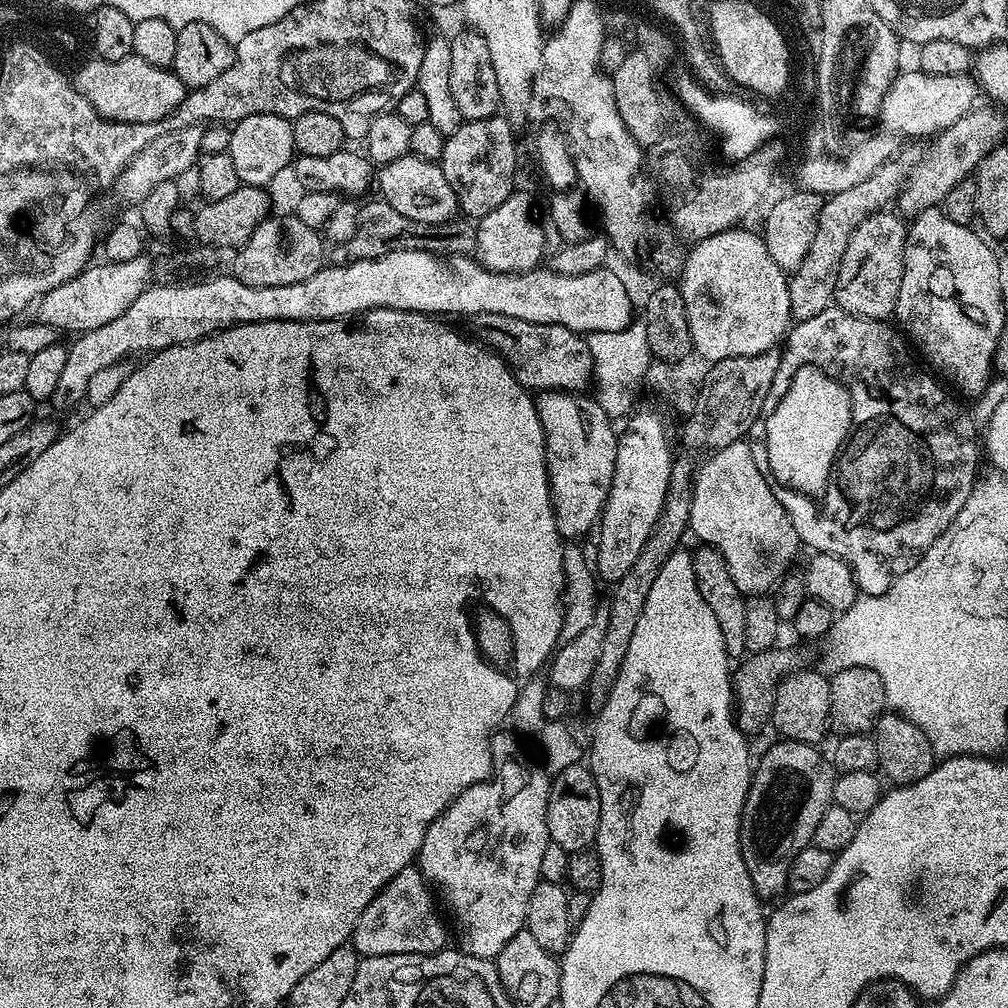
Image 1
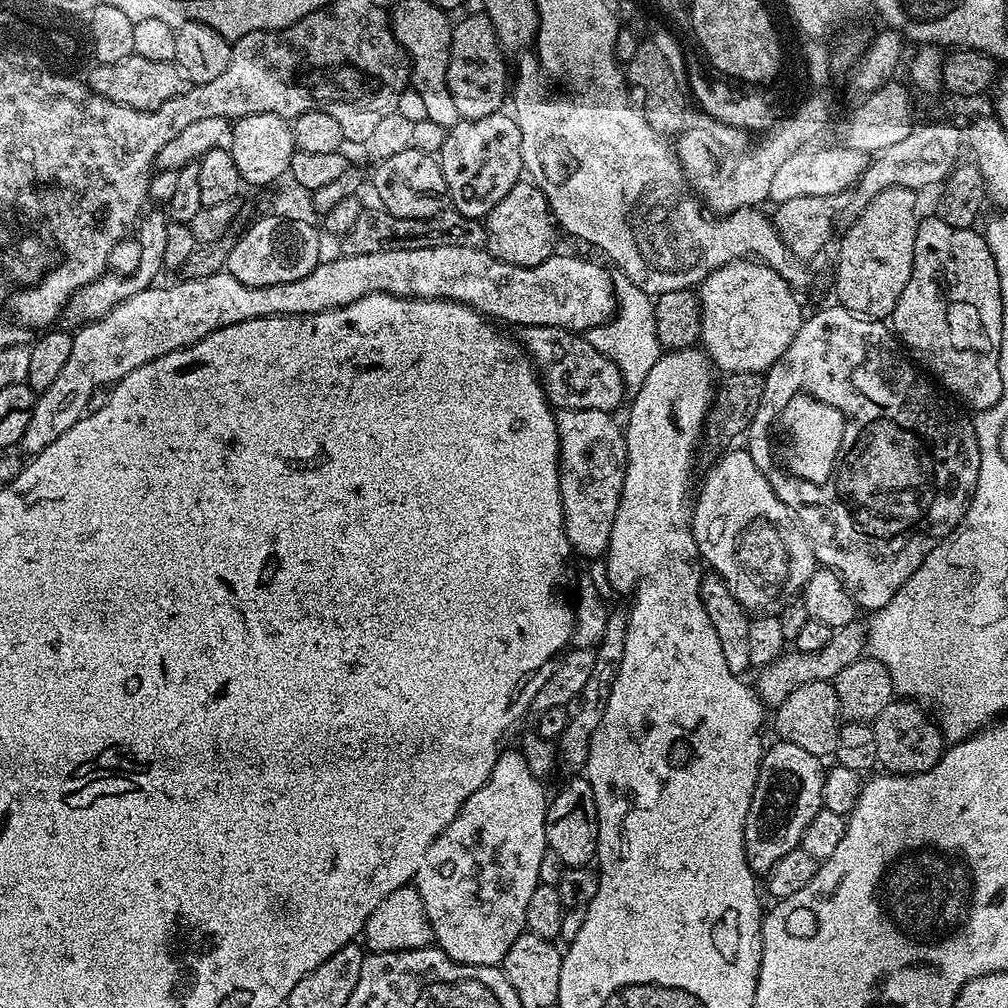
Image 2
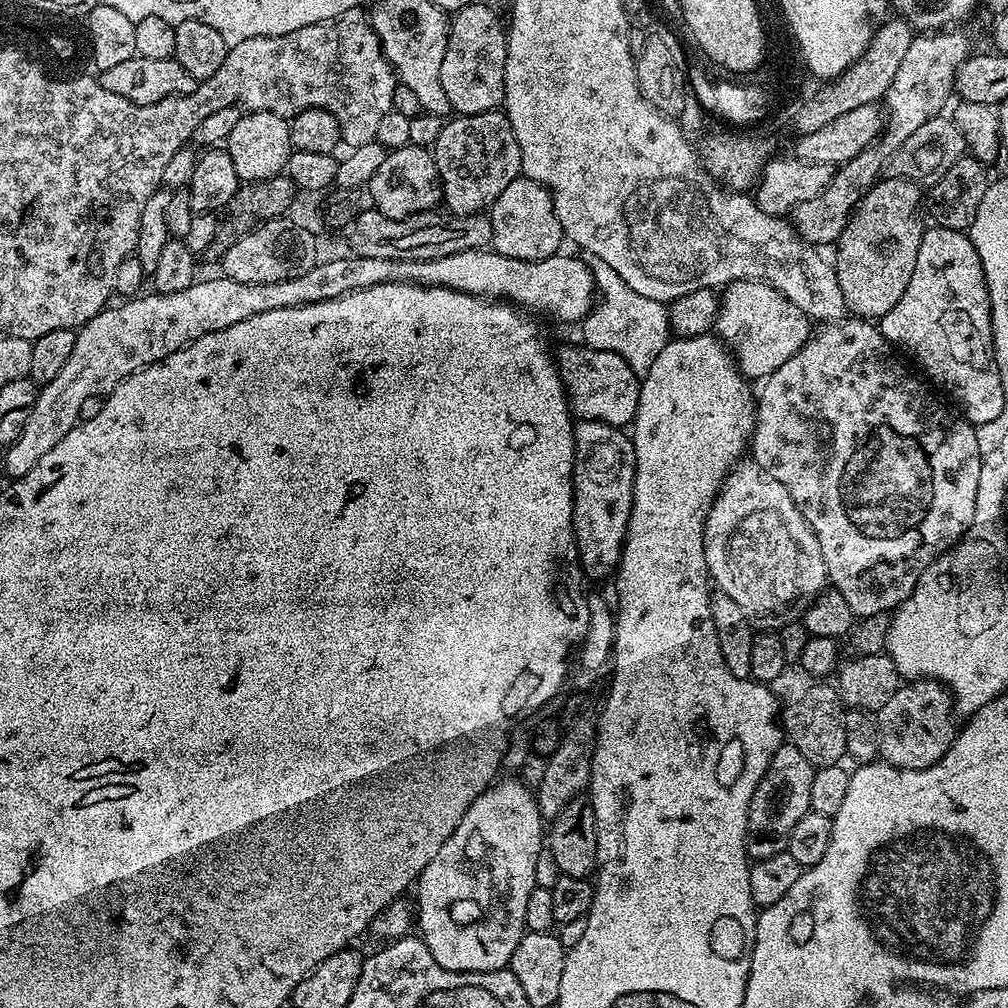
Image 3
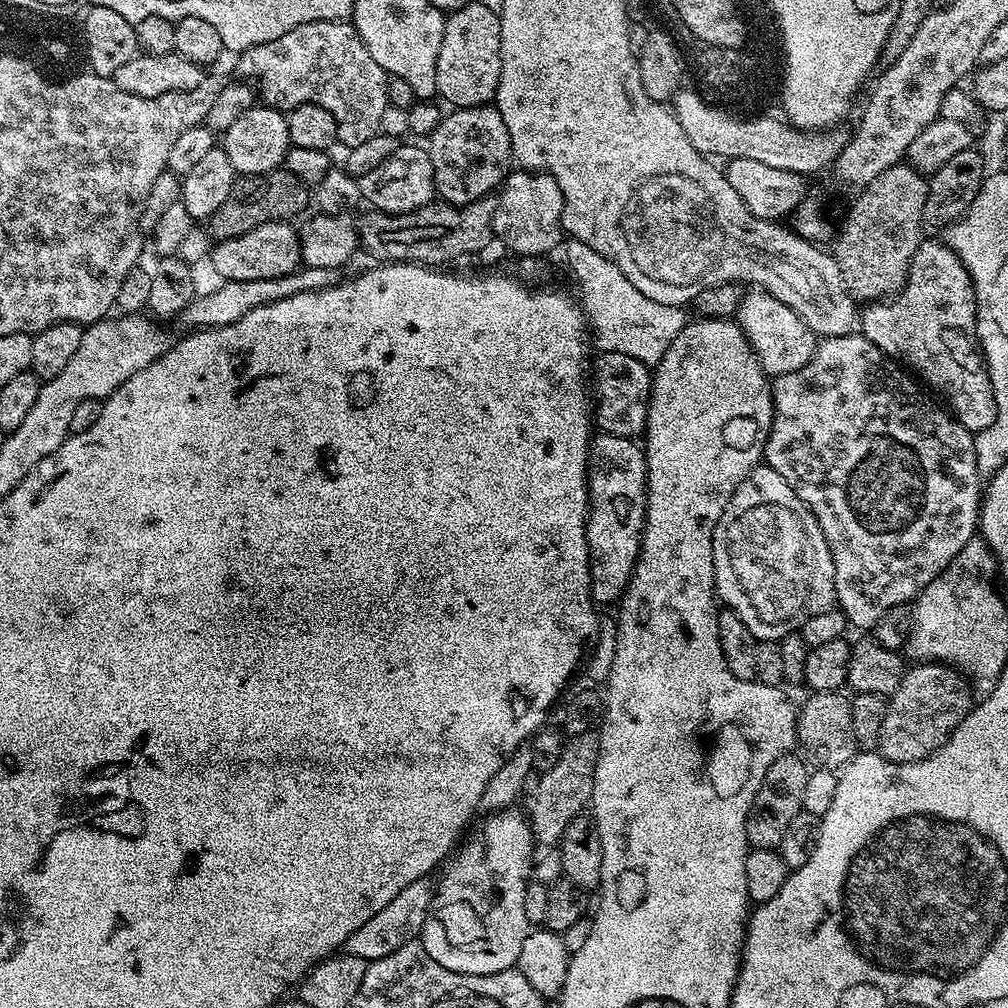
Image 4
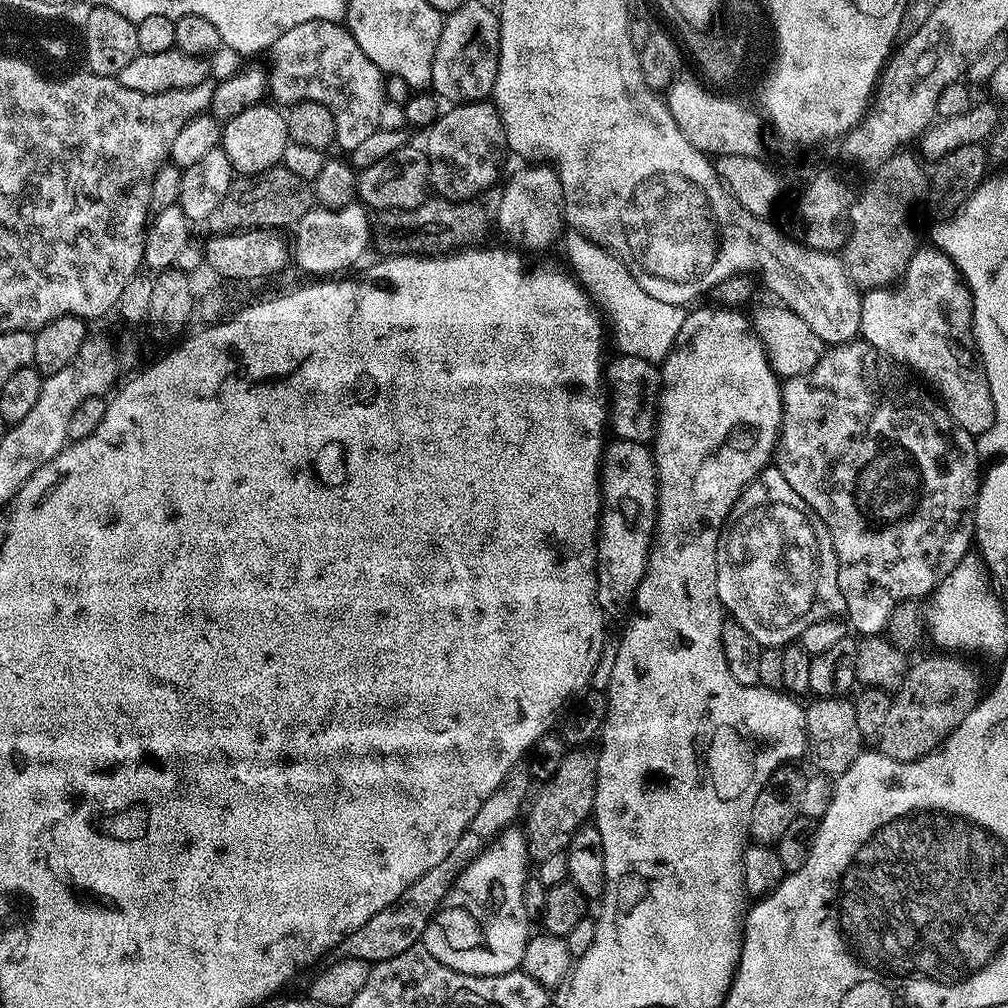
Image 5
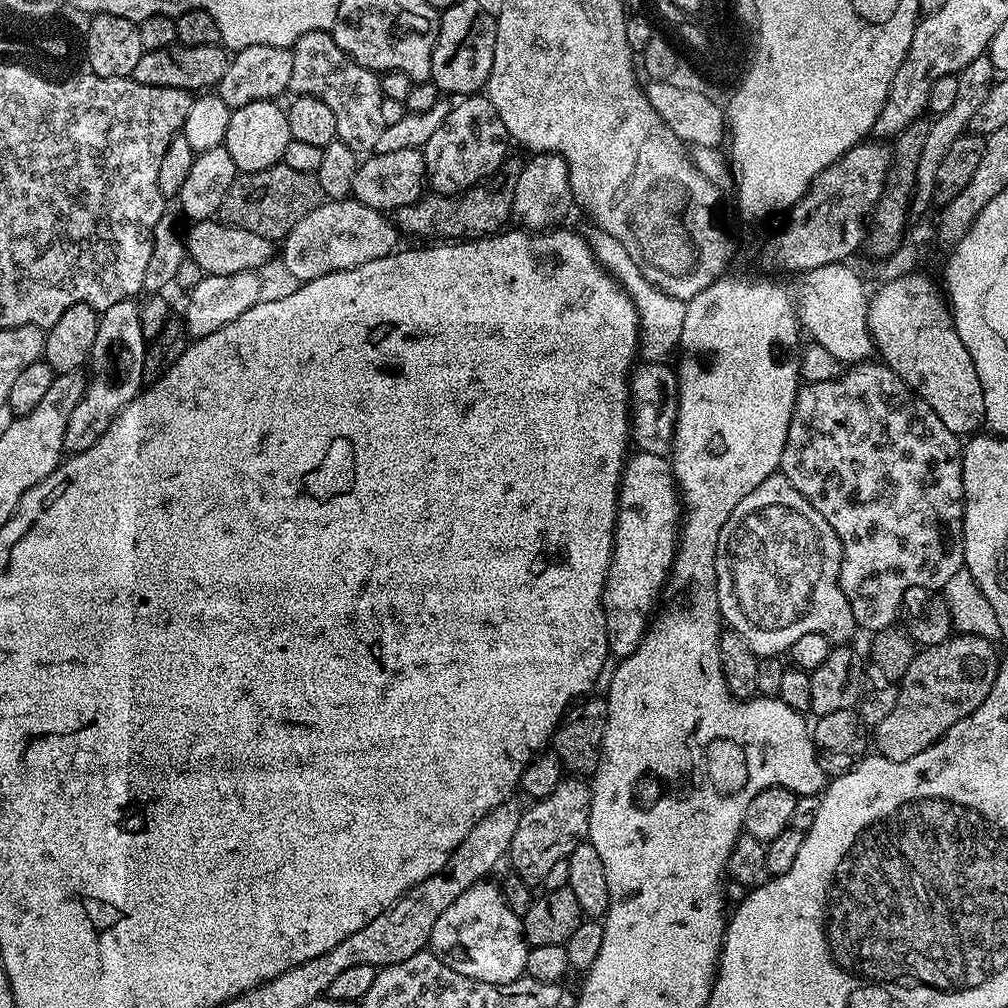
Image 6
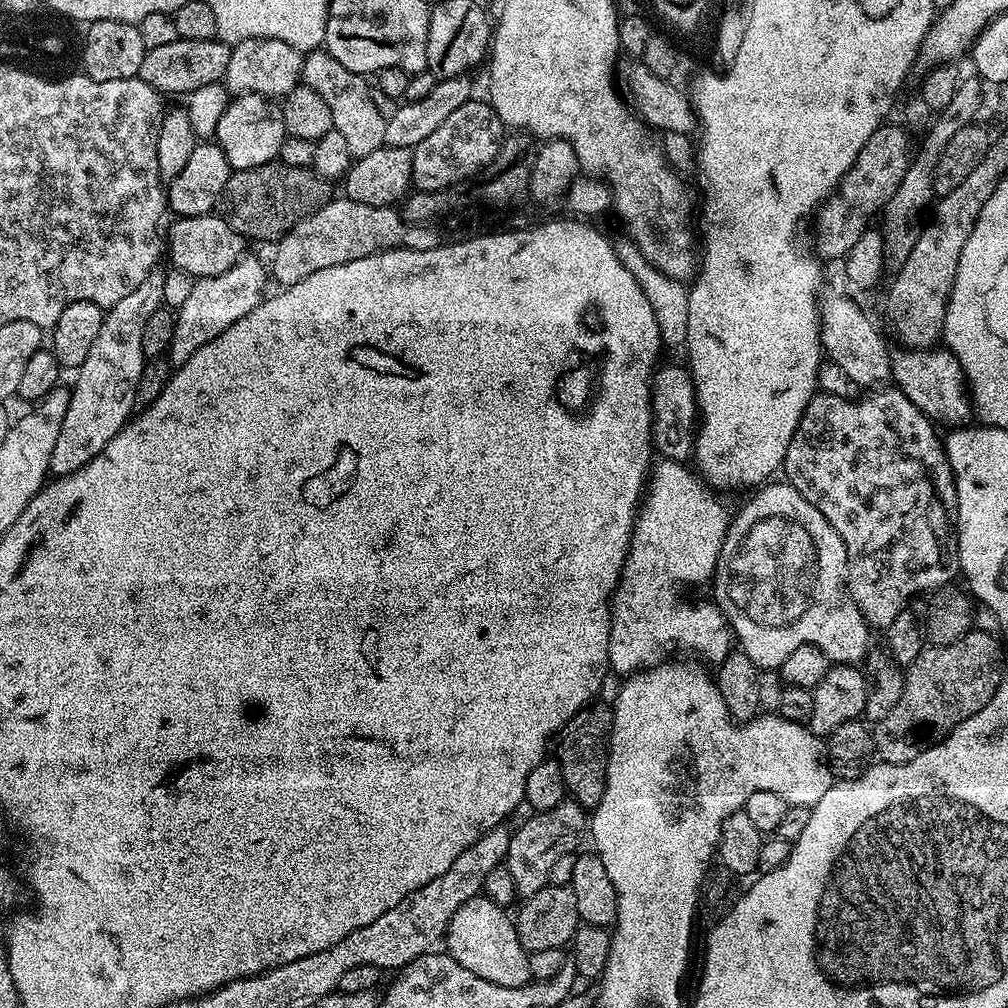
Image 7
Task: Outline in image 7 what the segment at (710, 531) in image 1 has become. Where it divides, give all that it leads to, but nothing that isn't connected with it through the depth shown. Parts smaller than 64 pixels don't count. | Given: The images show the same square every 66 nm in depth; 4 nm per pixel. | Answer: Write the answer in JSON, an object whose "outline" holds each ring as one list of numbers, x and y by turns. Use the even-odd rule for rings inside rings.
{"outline":[[765,483,752,494,757,496,750,497,748,504,741,506,740,513,731,517,716,563,715,603,719,604,727,618,739,647,748,655,750,662,756,664,757,669,779,669,790,653,803,644,818,646,818,650,825,652,829,661,859,665,870,651,870,625,864,621,864,615,848,592,846,546,834,526,830,526,830,522,792,484,776,483],[796,556,802,563,809,563,808,605,801,610,800,616,796,616]]}

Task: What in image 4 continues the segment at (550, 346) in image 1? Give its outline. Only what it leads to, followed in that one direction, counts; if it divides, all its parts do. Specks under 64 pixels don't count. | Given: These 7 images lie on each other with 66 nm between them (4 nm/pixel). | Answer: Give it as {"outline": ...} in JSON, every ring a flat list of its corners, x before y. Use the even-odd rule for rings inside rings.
{"outline":[[600,352,596,357,590,368,590,384,592,380,594,420,598,428,600,423,599,431,610,436,643,437,648,426,653,369,627,354]]}

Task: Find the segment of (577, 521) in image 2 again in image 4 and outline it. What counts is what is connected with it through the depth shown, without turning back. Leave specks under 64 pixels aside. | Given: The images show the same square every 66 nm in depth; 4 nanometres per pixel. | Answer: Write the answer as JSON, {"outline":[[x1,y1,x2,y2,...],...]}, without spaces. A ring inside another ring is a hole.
{"outline":[[597,435,590,445,586,522,588,558,592,561,592,598,597,605,615,605,628,588,636,559,640,557,647,508,648,471,643,447,626,436]]}

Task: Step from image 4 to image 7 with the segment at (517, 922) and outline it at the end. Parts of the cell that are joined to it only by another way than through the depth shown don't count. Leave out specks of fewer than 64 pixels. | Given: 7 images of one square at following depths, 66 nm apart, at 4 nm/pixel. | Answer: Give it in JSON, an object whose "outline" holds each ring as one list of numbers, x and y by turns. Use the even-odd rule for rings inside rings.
{"outline":[[483,894,466,902,462,910,458,910,454,918,450,918,446,933,446,952,454,958,454,962,458,962,458,966,466,966,470,974,478,974,478,978,486,978,486,982,507,988,521,988,532,980,528,953,522,942,518,942,513,917,504,912,507,911,501,905,495,904]]}

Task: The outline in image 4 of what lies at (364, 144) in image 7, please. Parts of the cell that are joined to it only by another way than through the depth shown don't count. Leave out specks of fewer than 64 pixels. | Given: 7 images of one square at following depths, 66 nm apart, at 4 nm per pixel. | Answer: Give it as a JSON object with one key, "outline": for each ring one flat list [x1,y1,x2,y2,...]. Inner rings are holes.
{"outline":[[347,19,315,20,299,24,294,30,282,34,282,38,274,38,265,44,259,44,239,53,241,77,251,78,258,89,258,96,267,107,278,108,287,114,294,106,303,104,317,104,330,114,334,114,338,126,338,140,345,149,353,148,366,142,366,138,374,138,380,130,382,110,386,110,388,103,388,73,370,58,370,50,356,33,356,28]]}

